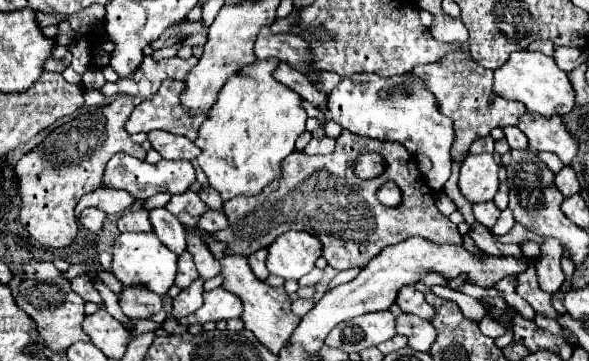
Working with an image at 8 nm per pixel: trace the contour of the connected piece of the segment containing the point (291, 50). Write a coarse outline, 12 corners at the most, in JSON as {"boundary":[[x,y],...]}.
{"boundary":[[264,26],[256,58],[280,58],[304,76],[318,74],[310,44]]}

